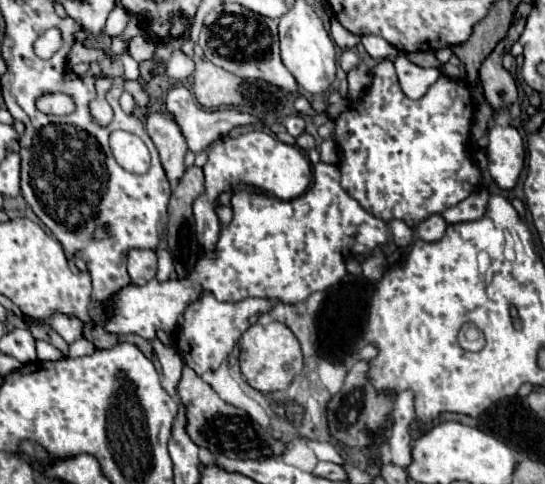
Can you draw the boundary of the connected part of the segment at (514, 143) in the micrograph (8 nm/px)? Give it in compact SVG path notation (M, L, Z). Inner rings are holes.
M492 125L488 129L488 169L502 189L512 189L524 167L524 141L516 127Z

